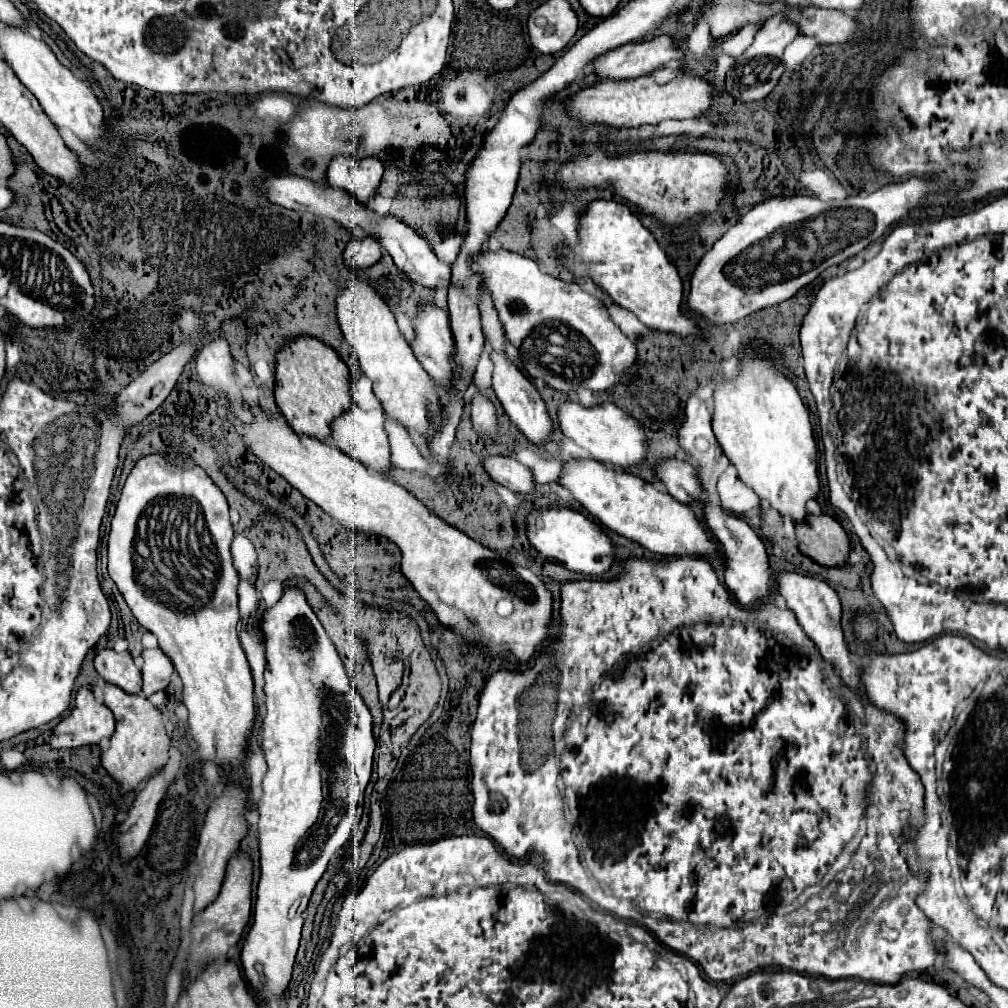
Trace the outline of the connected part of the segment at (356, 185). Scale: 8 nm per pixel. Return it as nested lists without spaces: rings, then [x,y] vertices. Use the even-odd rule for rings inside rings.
[[[336,155],[328,165],[328,183],[338,189],[346,189],[360,203],[378,191],[384,173],[384,163],[378,157],[356,159],[352,155]]]

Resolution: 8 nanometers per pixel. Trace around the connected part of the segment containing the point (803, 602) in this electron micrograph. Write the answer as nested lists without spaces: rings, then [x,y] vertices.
[[[780,571],[778,577],[776,577],[776,589],[784,597],[786,607],[790,611],[794,611],[794,615],[796,615],[800,627],[804,629],[804,633],[820,649],[822,657],[838,669],[838,673],[840,673],[840,677],[846,685],[858,689],[862,685],[860,683],[860,671],[848,659],[848,649],[846,649],[844,635],[842,635],[842,629],[840,629],[840,599],[838,599],[836,591],[826,581],[822,581],[818,577],[800,575],[796,571]]]

